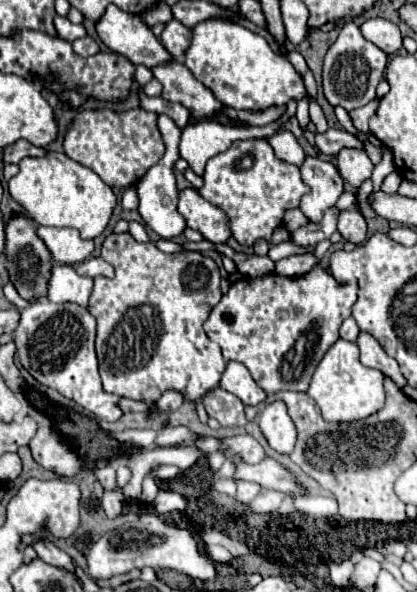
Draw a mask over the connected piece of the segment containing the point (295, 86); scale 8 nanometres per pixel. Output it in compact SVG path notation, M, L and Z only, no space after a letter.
M209 19L203 23L197 23L193 27L193 39L185 53L185 67L205 85L215 91L215 97L233 109L267 109L271 105L285 105L289 99L301 99L305 95L303 79L293 69L293 65L279 53L273 53L269 43L261 37L251 33L239 23L221 21L221 19Z

